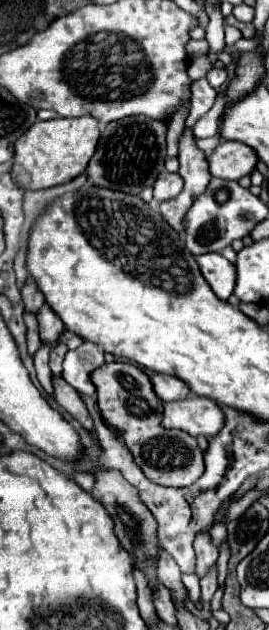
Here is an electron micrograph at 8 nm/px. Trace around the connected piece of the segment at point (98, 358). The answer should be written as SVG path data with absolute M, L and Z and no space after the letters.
M86 341L78 349L72 349L64 357L62 377L80 393L94 397L94 383L90 381L90 373L104 363L104 353L100 345Z

